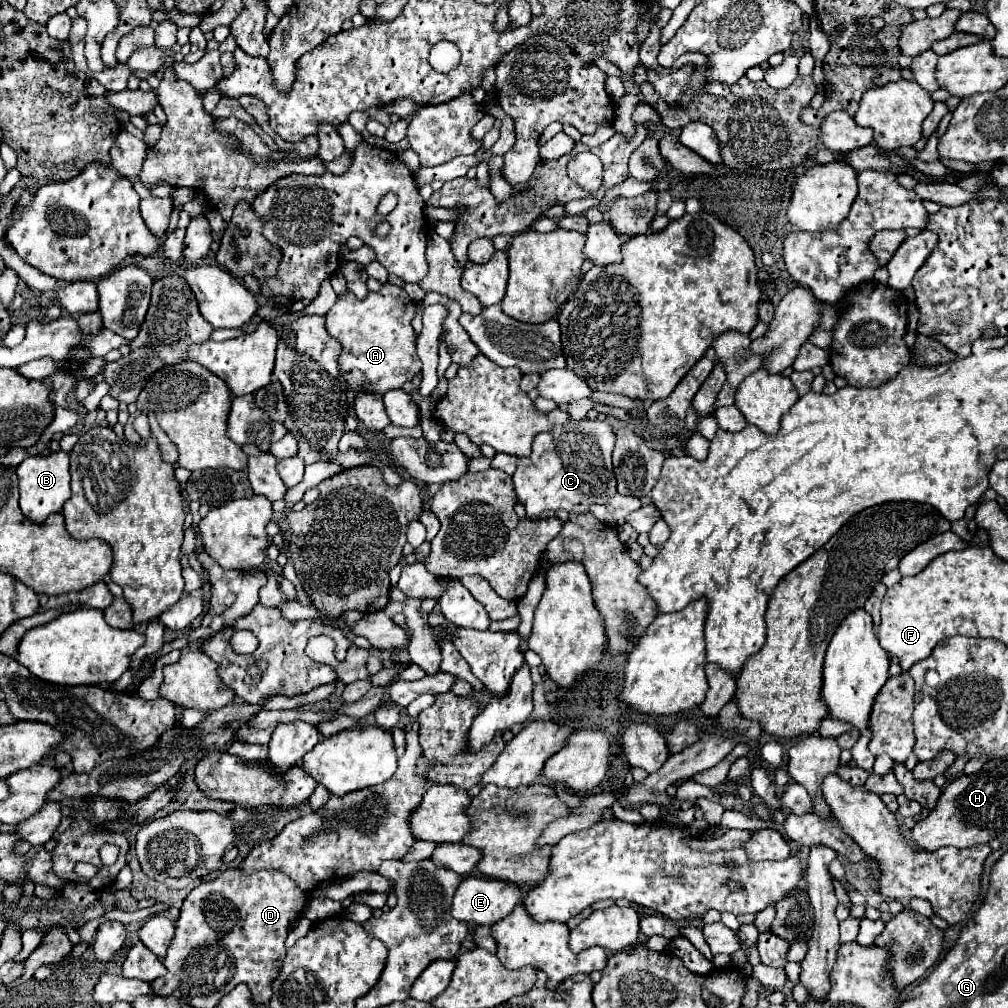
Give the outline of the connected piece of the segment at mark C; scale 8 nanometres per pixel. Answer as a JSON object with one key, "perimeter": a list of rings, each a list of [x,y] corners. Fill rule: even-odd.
{"perimeter":[[[581,419],[553,429],[551,433],[539,433],[533,441],[533,453],[521,457],[513,473],[517,501],[525,507],[529,517],[557,509],[567,513],[589,513],[591,505],[607,503],[617,493],[611,465],[613,445],[613,429],[597,419]]]}

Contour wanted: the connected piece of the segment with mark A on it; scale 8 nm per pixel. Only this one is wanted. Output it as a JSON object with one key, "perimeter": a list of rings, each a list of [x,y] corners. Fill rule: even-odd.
{"perimeter":[[[385,283],[377,293],[369,293],[359,301],[353,293],[337,297],[337,303],[325,315],[325,325],[331,337],[343,345],[339,369],[349,387],[357,393],[387,393],[401,389],[407,381],[421,373],[419,357],[415,353],[415,339],[411,321],[415,317],[415,305],[409,295],[391,283]]]}

